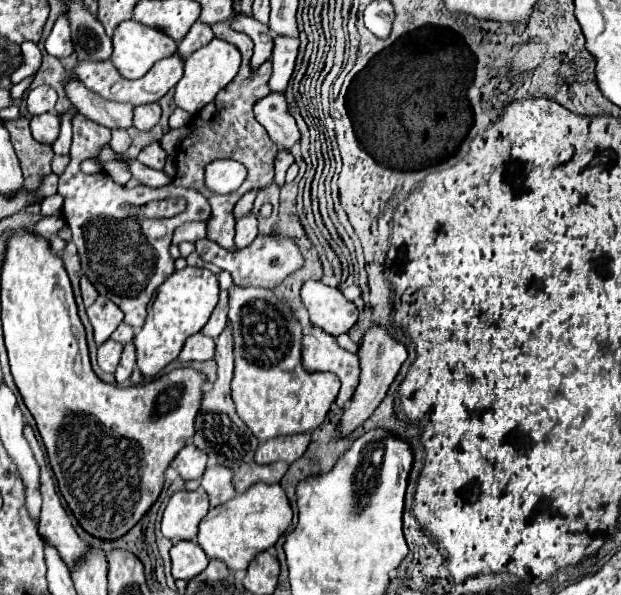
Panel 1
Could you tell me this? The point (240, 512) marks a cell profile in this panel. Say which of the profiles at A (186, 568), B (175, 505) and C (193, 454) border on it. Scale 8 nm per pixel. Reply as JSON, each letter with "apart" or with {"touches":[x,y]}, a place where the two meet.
{"A":{"touches":[202,549]},"B":{"touches":[198,523]},"C":"apart"}

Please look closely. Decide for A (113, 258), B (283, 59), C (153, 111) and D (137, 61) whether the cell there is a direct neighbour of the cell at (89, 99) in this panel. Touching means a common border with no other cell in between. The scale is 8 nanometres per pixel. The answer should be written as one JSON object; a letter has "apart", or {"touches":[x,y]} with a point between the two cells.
{"A":{"touches":[93,121]},"B":"apart","C":{"touches":[132,116]},"D":"apart"}

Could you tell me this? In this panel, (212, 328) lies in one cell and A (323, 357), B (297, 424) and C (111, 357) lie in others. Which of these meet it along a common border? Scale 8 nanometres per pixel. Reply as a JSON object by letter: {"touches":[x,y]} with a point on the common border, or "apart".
{"A":"apart","B":{"touches":[227,306]},"C":"apart"}

